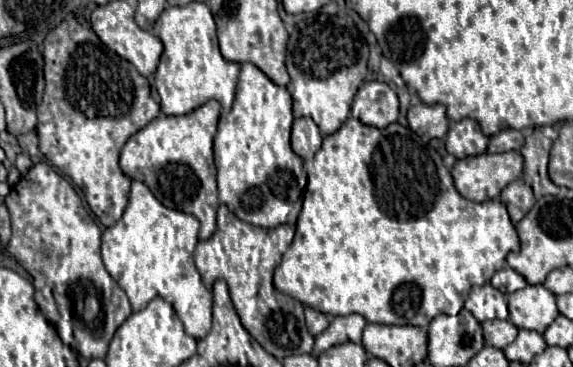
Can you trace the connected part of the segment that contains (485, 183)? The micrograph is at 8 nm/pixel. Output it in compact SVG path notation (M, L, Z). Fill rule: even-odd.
M507 151L507 153L483 153L483 155L475 155L475 157L467 157L467 159L459 159L451 171L453 181L457 191L471 201L487 201L487 199L495 199L499 197L501 189L505 185L509 185L511 181L515 181L521 175L523 169L523 157L519 151Z

